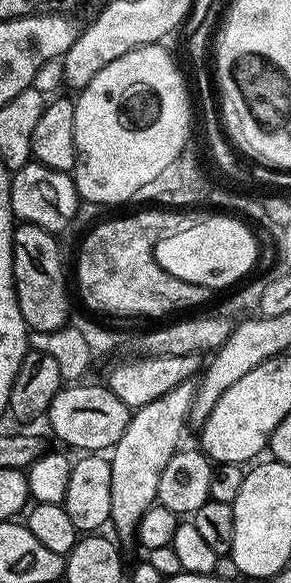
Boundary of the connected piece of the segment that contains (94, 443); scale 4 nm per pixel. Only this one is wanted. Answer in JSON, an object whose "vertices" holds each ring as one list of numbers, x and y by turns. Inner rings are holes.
{"vertices":[[65,385,49,406,47,420,53,431,69,447,78,447,81,453,108,452,123,437,129,424,131,408,108,386,79,387,83,385]]}

